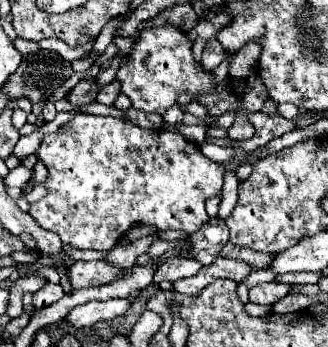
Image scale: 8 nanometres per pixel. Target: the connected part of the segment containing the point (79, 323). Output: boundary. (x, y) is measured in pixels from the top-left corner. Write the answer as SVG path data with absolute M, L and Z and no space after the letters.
M108 299L108 301L88 301L84 305L74 307L66 321L74 327L90 327L96 321L108 321L114 317L122 317L130 307L130 299Z

